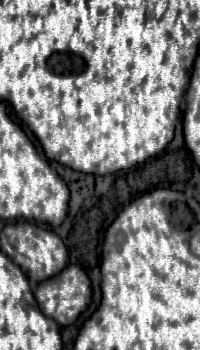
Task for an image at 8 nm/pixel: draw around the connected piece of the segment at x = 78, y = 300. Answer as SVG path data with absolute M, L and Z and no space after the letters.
M68 265L60 275L40 283L38 289L34 291L34 297L38 301L40 311L44 311L44 315L56 319L58 325L66 327L66 325L72 325L88 309L88 305L92 301L92 283L82 267Z

